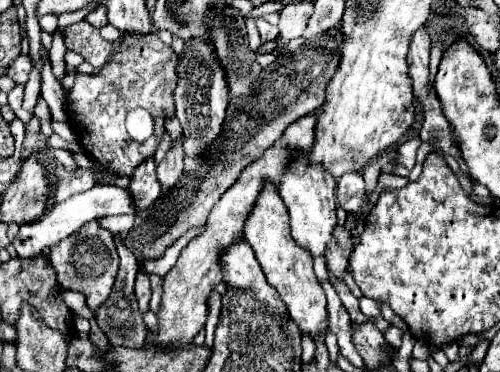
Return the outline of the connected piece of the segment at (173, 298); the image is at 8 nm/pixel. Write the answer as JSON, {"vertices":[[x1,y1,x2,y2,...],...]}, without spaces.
{"vertices":[[317,108,317,112,301,116,299,120,295,120,285,132,283,136,265,150,265,154,251,162,241,176,237,178,237,182,219,198,219,202,215,204,215,208,211,210,205,230,203,234,195,236,181,252,177,264,163,276,163,300,161,300,161,310,159,310,159,334,157,336,149,336,149,344,157,344,157,346,167,346,175,340,187,344,191,342,197,332,205,326,207,320,207,298,209,292,215,290,215,286,219,282,223,282,223,268,221,268,221,256,223,252,243,240,243,224,247,220,247,216,251,214,251,208,255,206,255,200,259,198,259,192,263,190,265,182,271,182,275,186,279,186,279,180,283,176,283,172,287,172,287,168,291,166,291,162,299,156,299,154,309,154,311,152,311,144,315,144,315,120,319,118,319,112,323,112,321,108]]}

